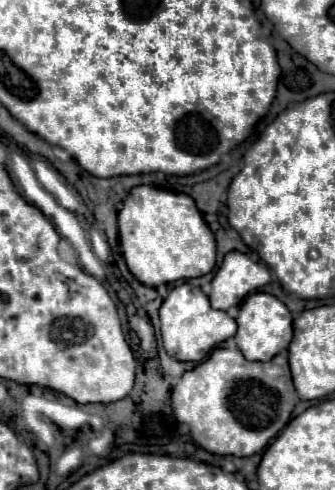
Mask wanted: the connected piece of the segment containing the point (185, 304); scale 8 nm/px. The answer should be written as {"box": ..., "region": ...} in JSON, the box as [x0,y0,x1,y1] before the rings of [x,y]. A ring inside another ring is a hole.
{"box":[159,283,237,363],"region":[[[189,283],[177,285],[169,297],[163,301],[159,309],[161,317],[161,337],[163,337],[163,347],[169,357],[177,361],[193,361],[199,363],[209,357],[209,353],[223,341],[235,335],[237,323],[231,319],[225,311],[217,311],[209,305],[209,297],[199,289]]]}

